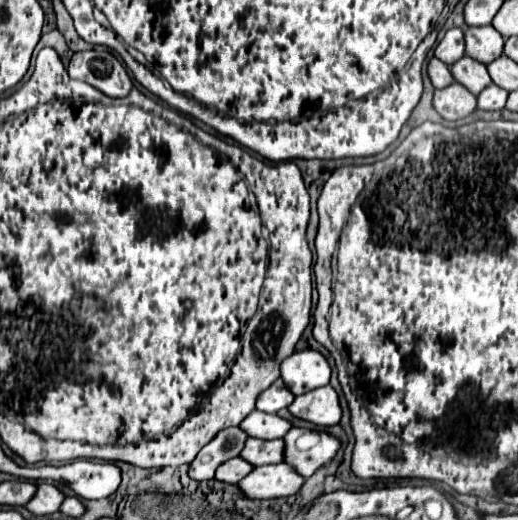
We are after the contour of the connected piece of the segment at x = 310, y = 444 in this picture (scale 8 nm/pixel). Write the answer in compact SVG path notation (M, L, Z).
M293 428L285 434L285 458L283 462L293 466L303 478L311 476L323 464L327 464L335 452L341 448L341 442L325 432L311 432L305 428Z

